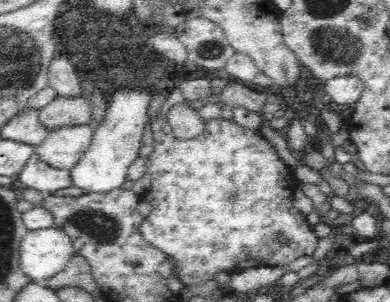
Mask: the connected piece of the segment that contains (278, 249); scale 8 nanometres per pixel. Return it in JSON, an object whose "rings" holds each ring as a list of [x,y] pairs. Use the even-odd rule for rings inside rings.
{"rings":[[[156,115],[150,126],[155,139],[155,150],[146,159],[151,186],[141,197],[152,205],[152,211],[143,217],[140,234],[169,258],[174,275],[184,286],[214,280],[220,272],[232,274],[256,267],[282,266],[313,256],[319,238],[305,215],[292,207],[292,193],[299,189],[300,181],[264,136],[222,116],[206,120],[205,131],[193,140],[176,139],[168,115]],[[276,238],[288,239],[288,245],[281,245]]]}

